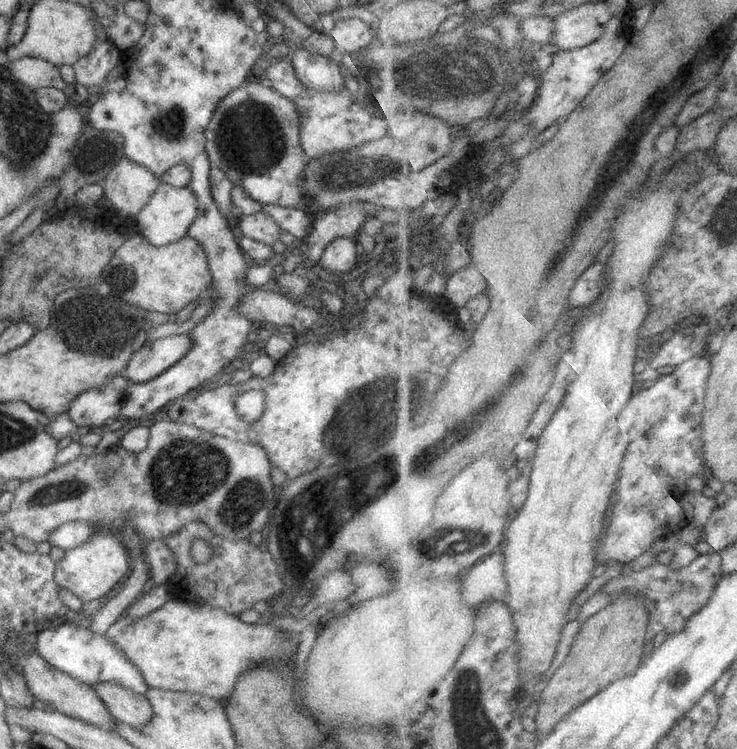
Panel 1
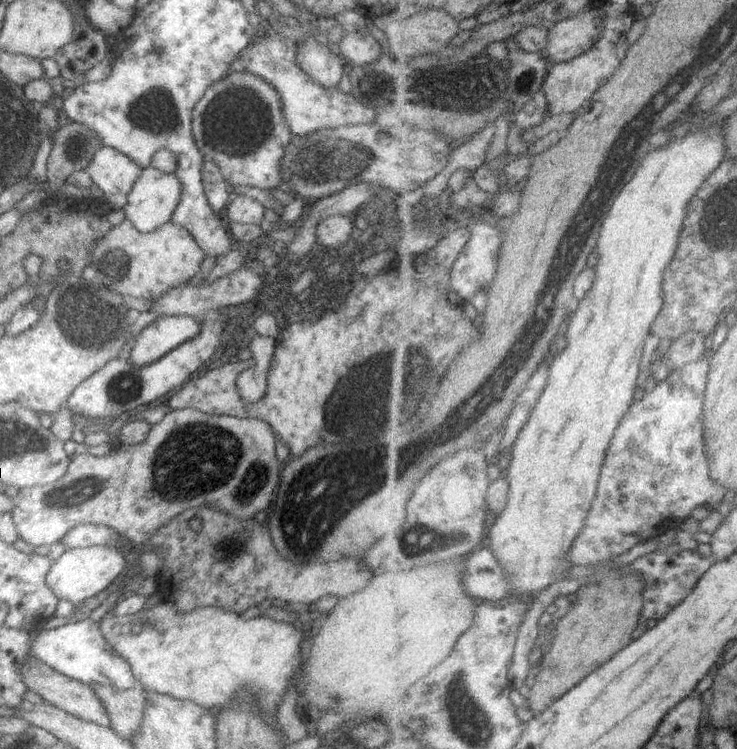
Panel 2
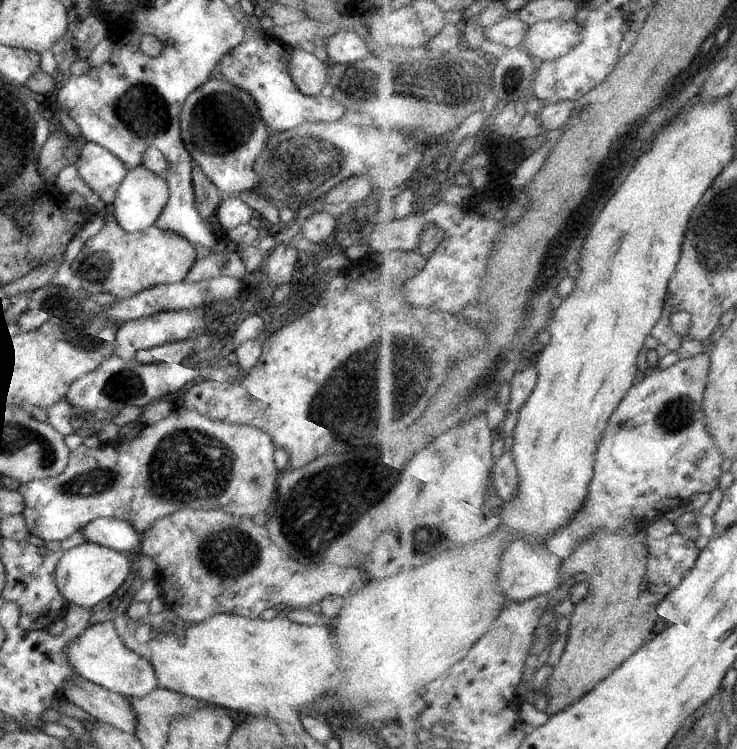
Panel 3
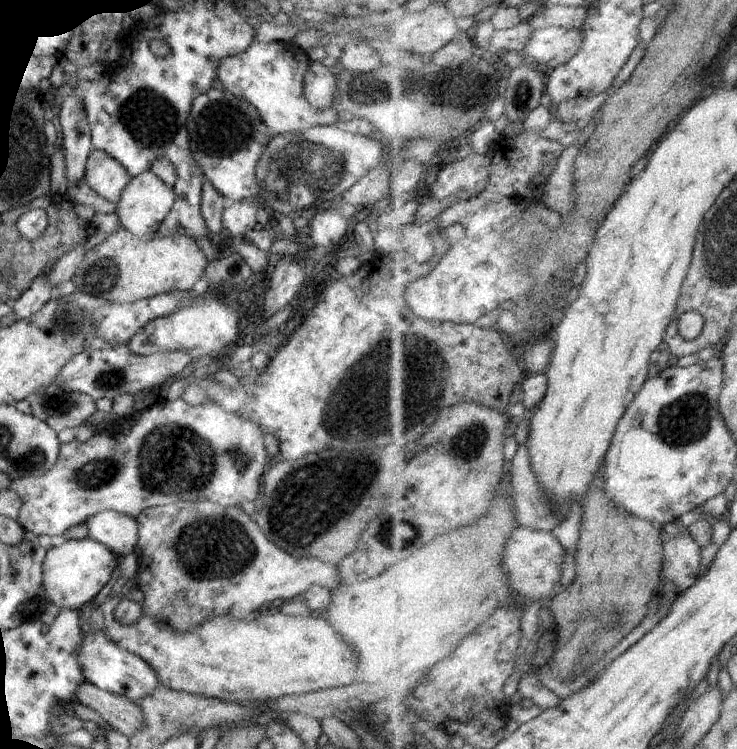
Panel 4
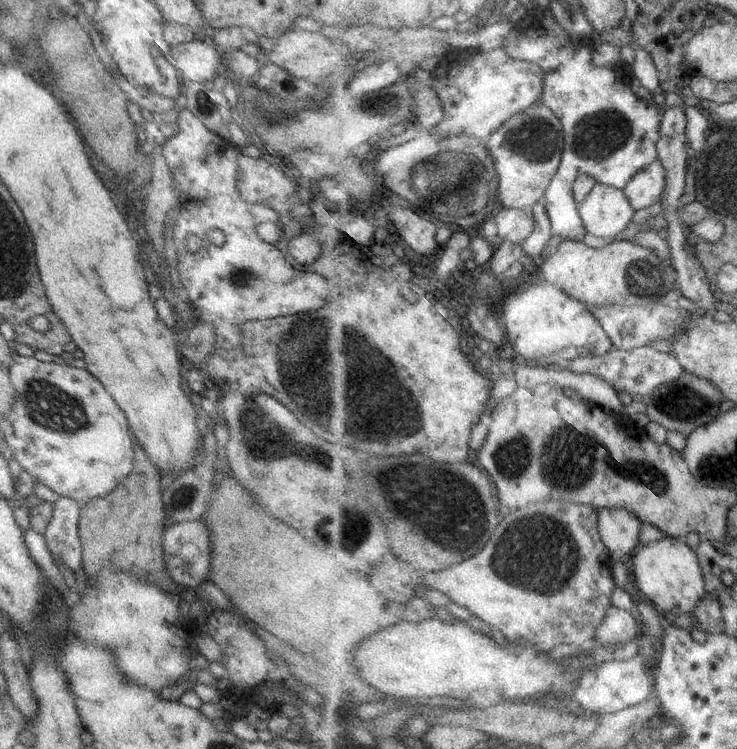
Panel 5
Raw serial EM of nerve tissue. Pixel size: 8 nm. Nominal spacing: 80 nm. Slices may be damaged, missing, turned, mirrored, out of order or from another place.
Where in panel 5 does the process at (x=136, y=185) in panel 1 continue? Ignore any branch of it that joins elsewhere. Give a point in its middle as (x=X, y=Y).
(x=647, y=188)

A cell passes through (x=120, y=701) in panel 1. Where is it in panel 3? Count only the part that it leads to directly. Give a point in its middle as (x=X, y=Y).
(x=153, y=712)

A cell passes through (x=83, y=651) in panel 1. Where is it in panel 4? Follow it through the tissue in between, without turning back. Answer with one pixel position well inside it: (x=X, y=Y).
(x=111, y=669)

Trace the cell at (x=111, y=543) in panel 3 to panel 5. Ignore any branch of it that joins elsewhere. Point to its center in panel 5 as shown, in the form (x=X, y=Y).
(x=618, y=531)

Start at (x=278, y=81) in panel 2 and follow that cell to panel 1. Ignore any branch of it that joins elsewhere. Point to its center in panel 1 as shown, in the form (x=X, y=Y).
(x=329, y=122)

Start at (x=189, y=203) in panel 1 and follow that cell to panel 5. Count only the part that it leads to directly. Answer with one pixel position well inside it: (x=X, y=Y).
(x=605, y=213)

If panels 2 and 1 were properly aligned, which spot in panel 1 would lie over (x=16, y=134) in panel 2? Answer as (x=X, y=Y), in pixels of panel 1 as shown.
(x=29, y=143)

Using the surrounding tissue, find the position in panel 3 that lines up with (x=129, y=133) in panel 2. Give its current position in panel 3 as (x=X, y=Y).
(x=122, y=129)

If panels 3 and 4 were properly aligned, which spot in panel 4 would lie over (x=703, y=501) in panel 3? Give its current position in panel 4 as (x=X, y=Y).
(x=714, y=506)

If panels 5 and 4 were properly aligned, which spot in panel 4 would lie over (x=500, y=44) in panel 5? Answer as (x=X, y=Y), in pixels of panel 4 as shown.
(x=248, y=33)

